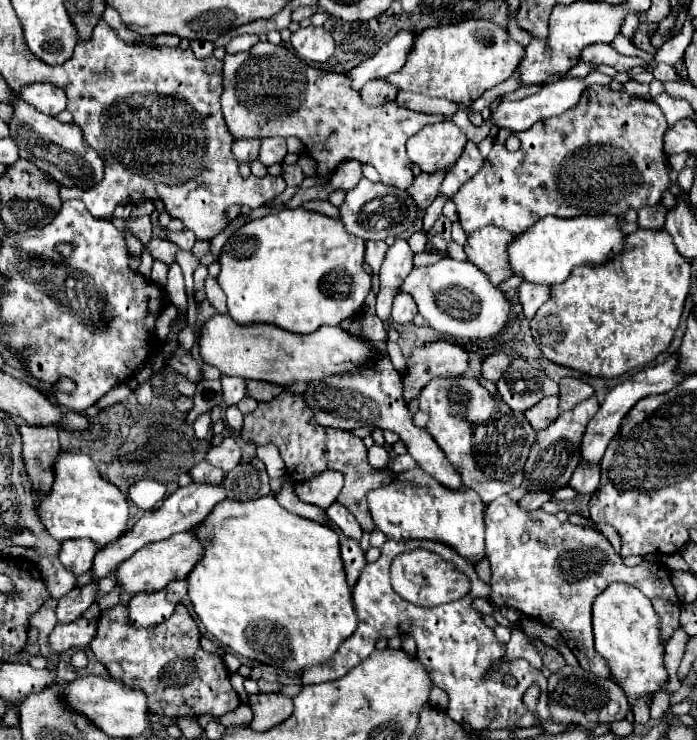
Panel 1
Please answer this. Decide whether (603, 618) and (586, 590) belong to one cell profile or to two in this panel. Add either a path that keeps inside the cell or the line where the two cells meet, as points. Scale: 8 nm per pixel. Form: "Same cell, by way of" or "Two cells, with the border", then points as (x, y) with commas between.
Two cells, with the border (601, 658), (593, 647), (594, 635), (591, 613), (594, 600), (610, 584), (616, 582), (629, 584)

